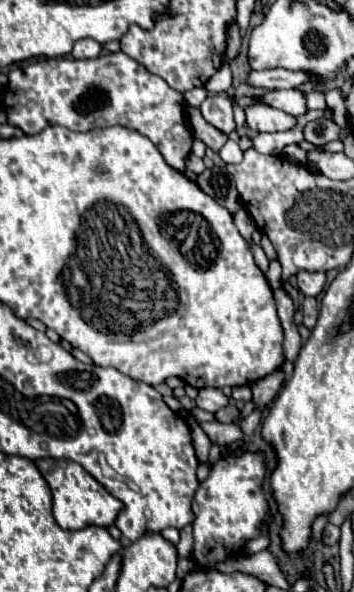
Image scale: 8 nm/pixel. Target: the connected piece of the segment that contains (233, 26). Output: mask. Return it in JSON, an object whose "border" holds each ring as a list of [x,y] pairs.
{"border":[[[232,20],[226,28],[226,52],[224,52],[224,64],[232,64],[232,60],[238,56],[242,46],[242,38],[240,38],[240,28],[238,22]]]}

